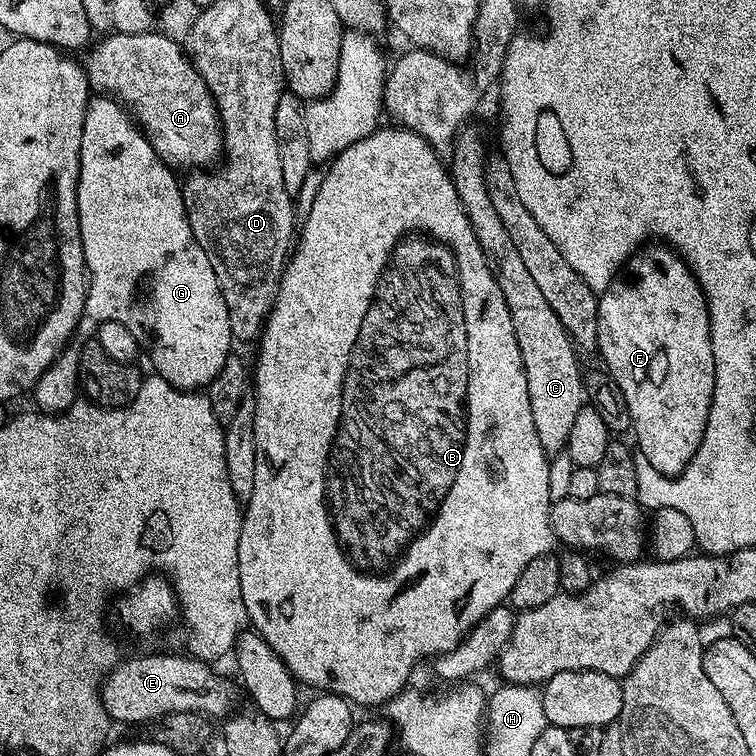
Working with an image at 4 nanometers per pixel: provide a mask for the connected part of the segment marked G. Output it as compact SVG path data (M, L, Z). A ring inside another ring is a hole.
M96 94L91 97L86 106L84 125L82 126L82 146L80 147L80 177L76 187L76 205L78 206L78 222L80 223L80 237L84 251L84 267L86 269L86 295L84 297L83 312L80 315L73 332L73 344L67 345L56 356L54 363L43 372L40 379L36 380L32 388L35 404L41 411L50 414L62 412L72 405L78 396L80 372L80 346L95 337L102 322L122 322L135 334L137 340L145 345L152 344L152 364L155 375L166 378L175 388L185 390L207 389L211 380L222 370L229 353L233 351L234 341L230 330L230 314L226 310L226 298L222 298L222 290L218 286L218 274L214 274L214 266L210 266L210 258L206 258L206 250L194 238L194 230L190 230L190 222L184 205L184 194L181 181L176 181L177 173L158 158L154 146L150 146L147 135L134 123L127 107L119 100L107 95Z

